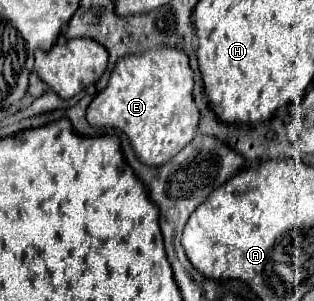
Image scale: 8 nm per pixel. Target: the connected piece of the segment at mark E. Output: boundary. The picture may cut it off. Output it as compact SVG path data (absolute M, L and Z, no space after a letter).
M159 46L143 54L129 54L115 64L107 88L89 104L87 122L91 126L123 130L143 164L161 166L197 134L199 110L193 102L191 90L193 70L185 52Z

